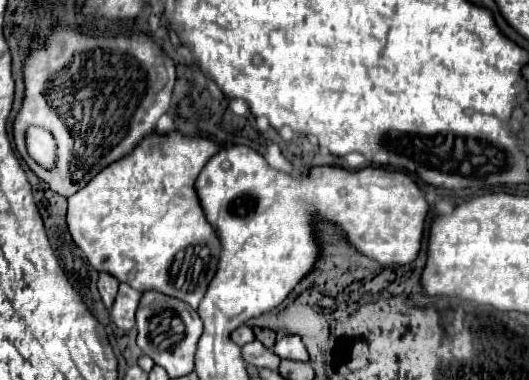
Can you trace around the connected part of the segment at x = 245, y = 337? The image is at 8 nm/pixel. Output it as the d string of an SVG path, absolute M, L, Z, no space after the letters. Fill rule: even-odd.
M242 325L242 327L238 327L238 329L232 333L232 339L234 339L234 343L238 343L238 345L242 347L242 345L246 345L246 343L254 341L254 333L252 333L252 329L250 329L250 327Z

